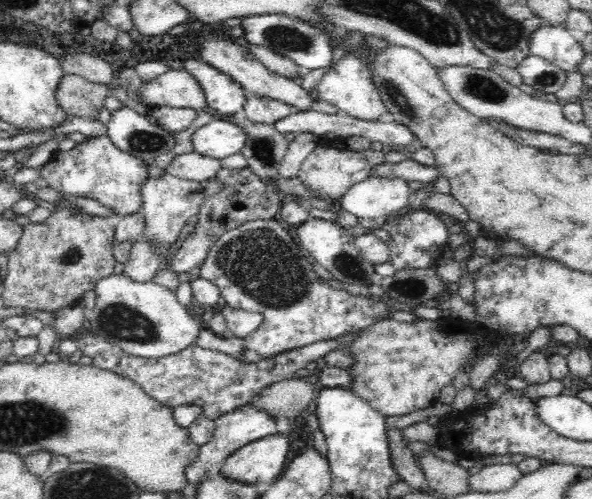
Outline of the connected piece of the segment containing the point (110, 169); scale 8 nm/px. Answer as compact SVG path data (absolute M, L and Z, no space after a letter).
M103 135L77 143L71 150L59 150L47 163L39 167L41 177L47 181L48 187L65 195L89 197L101 201L101 205L111 207L117 213L117 218L120 218L141 211L140 187L149 179L147 166L145 160L121 150Z

